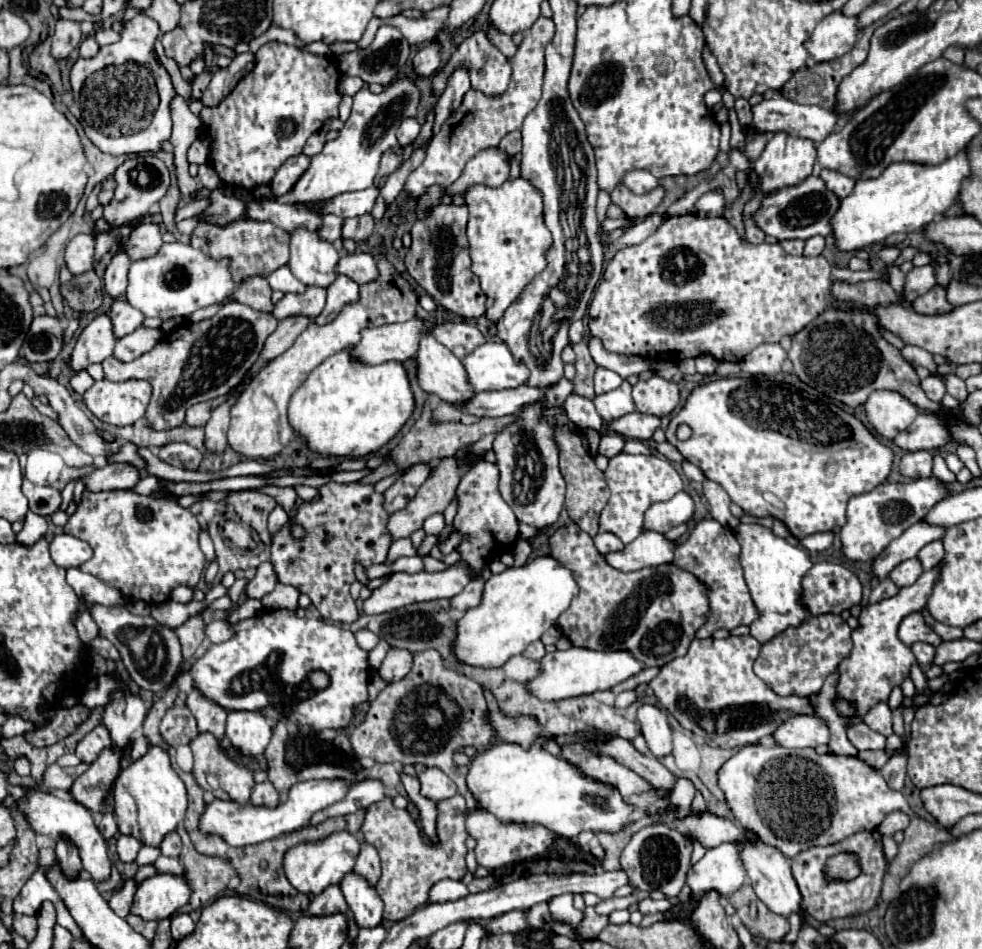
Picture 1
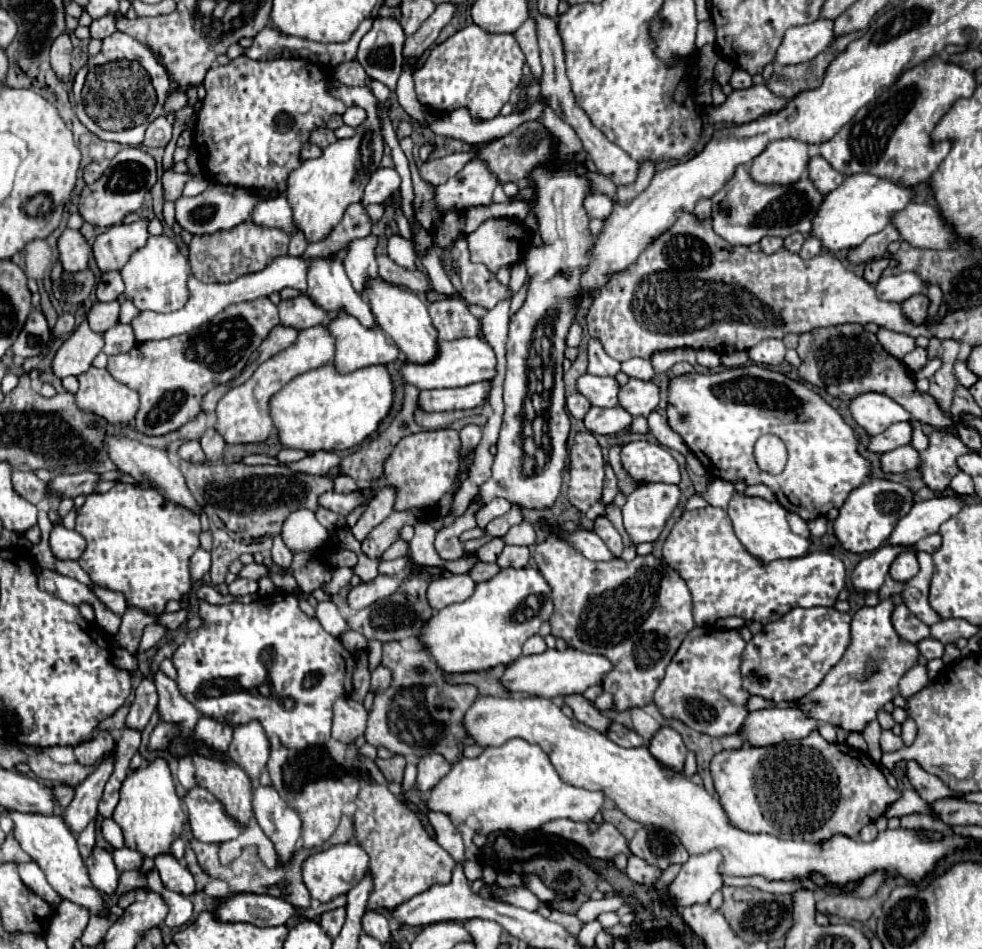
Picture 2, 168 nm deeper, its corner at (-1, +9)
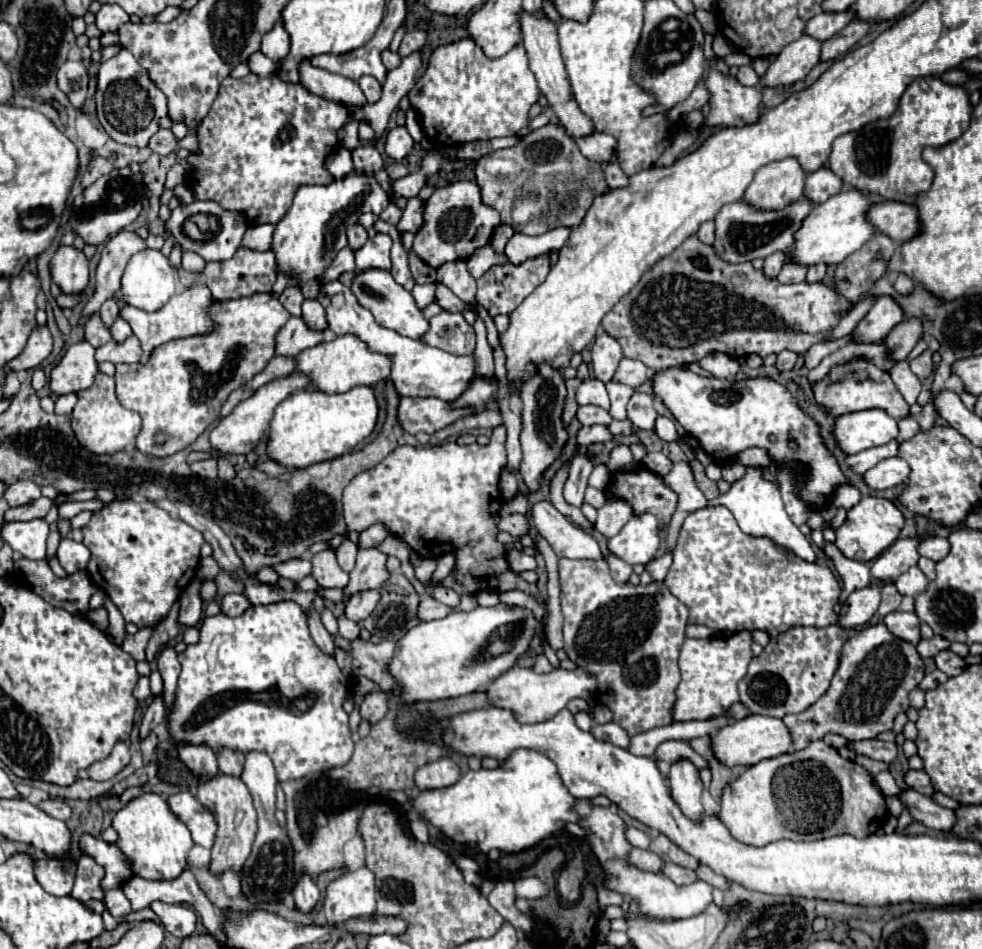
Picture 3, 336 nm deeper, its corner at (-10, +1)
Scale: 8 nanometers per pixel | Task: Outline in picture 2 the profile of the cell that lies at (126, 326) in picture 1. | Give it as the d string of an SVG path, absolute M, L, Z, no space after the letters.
M95 302L87 312L89 328L97 334L103 334L111 326L115 326L117 318L119 318L119 302Z

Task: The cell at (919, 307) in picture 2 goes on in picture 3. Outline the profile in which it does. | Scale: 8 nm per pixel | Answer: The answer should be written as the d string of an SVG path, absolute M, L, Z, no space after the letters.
M920 318L902 320L886 336L886 346L890 356L894 360L906 360L906 356L912 352L912 348L920 338L922 338L922 320Z

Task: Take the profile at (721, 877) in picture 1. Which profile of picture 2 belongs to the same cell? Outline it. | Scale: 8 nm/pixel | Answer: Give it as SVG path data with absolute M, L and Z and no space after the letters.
M709 852L691 856L689 862L681 866L677 878L667 886L667 892L675 900L679 908L693 906L693 904L707 904L711 894L723 886L719 874L721 854Z

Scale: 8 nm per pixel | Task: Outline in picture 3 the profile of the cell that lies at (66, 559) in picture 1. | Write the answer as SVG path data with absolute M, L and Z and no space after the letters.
M66 536L58 546L58 560L68 574L74 574L78 570L86 570L90 560L90 550L82 542L74 542L72 538Z

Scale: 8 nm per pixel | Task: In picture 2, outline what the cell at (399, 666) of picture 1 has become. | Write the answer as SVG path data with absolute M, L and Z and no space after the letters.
M377 666L371 672L371 692L385 692L391 684L391 672L385 666Z

